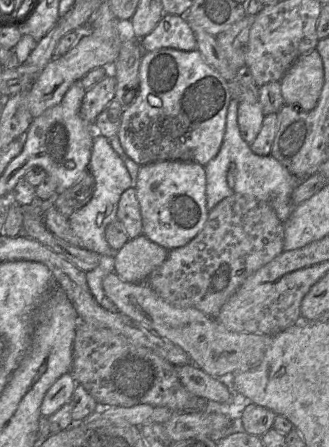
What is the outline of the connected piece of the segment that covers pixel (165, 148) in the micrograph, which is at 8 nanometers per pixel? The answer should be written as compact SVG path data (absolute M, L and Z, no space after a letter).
M162 48L144 52L139 68L139 86L134 100L124 108L117 136L126 153L138 165L166 161L192 161L205 166L221 147L231 94L224 78L195 49Z

